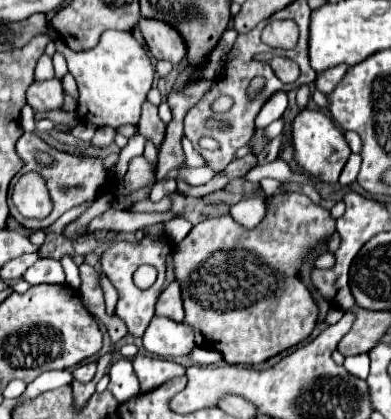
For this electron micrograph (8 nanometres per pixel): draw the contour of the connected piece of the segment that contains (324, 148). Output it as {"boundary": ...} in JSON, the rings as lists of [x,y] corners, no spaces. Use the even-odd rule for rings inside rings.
{"boundary":[[[305,109],[301,111],[293,123],[291,123],[291,131],[293,131],[293,141],[295,141],[295,159],[297,165],[311,177],[325,181],[325,183],[335,183],[341,175],[341,169],[345,167],[351,149],[343,137],[343,131],[333,123],[331,117],[327,117],[323,111],[311,111]]]}

